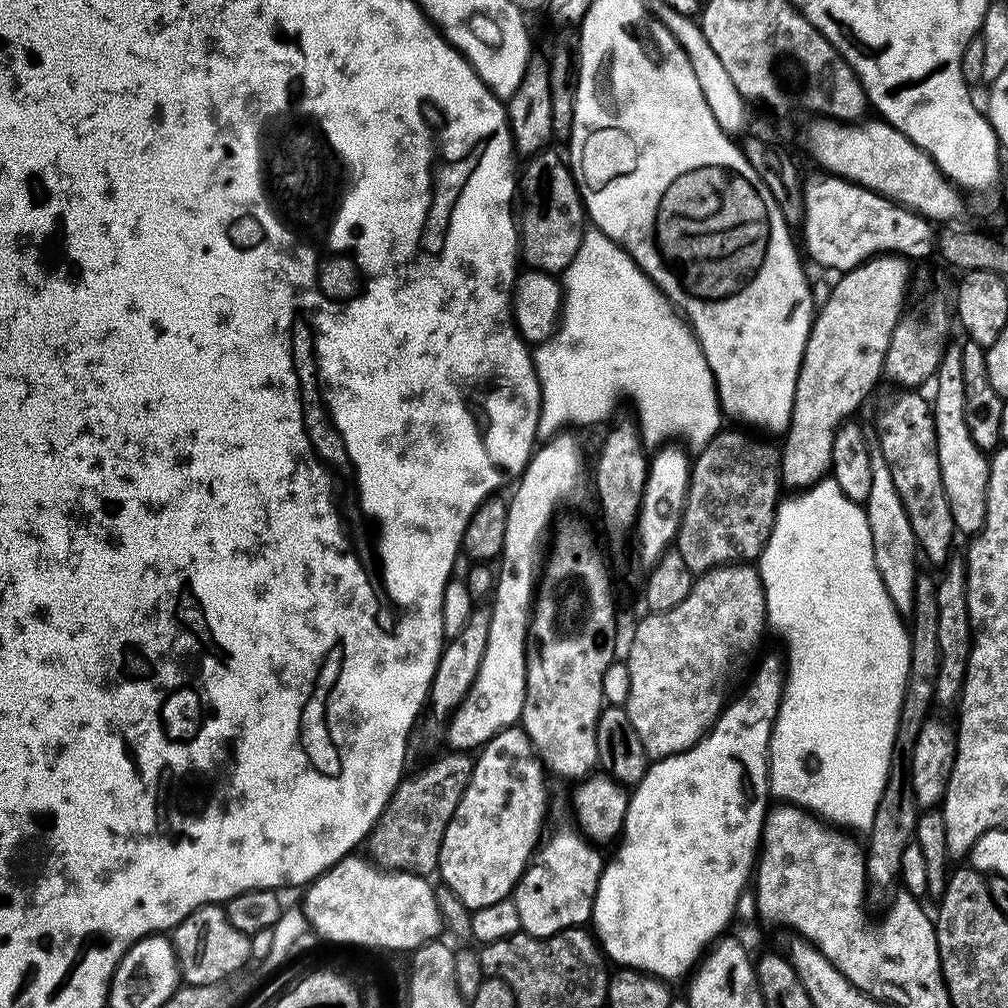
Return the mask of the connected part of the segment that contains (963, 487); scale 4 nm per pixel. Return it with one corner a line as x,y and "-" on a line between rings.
949,343
934,377
936,397
931,397
932,417
936,423
938,442
938,466
942,466
942,486
950,502
950,518
954,518
957,533
965,532
968,538
982,530
988,513
989,457
970,438
964,417
964,387
962,386
962,347

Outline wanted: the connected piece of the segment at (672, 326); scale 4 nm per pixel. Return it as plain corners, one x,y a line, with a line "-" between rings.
589,227
582,238
582,246
578,246
578,254
574,254
574,262
570,262
570,266
562,274
562,287
564,290
564,309
560,311
560,322
556,325
556,330
549,340
543,340
541,344
535,345
532,352
532,360
536,363
536,377
540,383
540,417
536,431
537,437
541,441
547,442
561,430
572,426
568,424
600,424
615,410
620,396
629,396
633,406
636,407
634,420
639,427
645,445
656,444
655,446
660,446
671,441
668,440
671,436
677,436
678,439
685,440
685,442
680,442
687,445
689,449
705,448
722,428
722,424
720,424
722,409
720,396
716,393
716,380
712,377
712,371
706,362
700,343
696,341
696,336
688,327
683,315
673,308
672,303
665,298
659,286
636,265
634,258
630,258
628,251
615,244
610,238
606,238
606,234
599,232
596,227

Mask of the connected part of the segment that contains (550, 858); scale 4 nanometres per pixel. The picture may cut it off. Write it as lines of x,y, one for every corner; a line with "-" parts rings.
572,828
558,829
537,847
531,864
510,897
518,906
521,929
531,936
553,936
591,921
594,898
606,860
600,857
601,849
597,845

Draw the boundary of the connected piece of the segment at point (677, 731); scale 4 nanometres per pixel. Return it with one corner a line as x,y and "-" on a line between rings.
751,563
723,564
709,572
699,573
690,594
686,594
674,610
653,612
645,617
632,632
632,645
626,657
630,670
630,694
626,707
630,722
634,722
634,730
638,730
638,738
642,738
642,746
649,757
663,758
693,748
709,732
724,710
724,691
734,687
736,679
744,671
749,671
757,655
756,647
766,633
768,611
764,583

